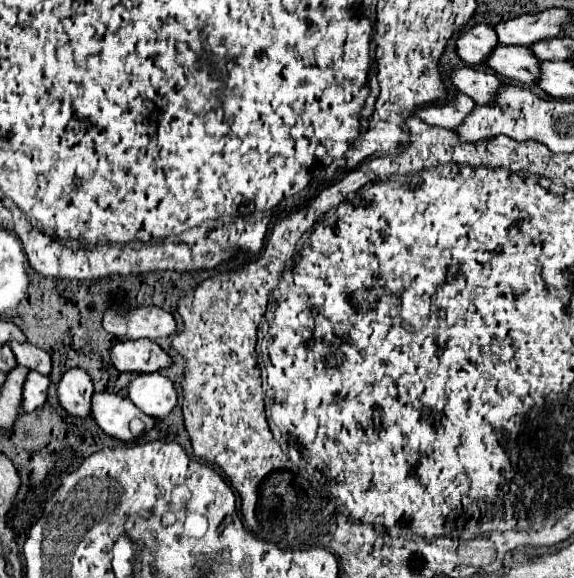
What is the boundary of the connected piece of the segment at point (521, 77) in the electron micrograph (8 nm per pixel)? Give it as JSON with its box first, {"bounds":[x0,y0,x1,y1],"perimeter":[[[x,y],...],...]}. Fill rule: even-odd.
{"bounds":[487,45,539,83],"perimeter":[[[497,45],[495,51],[487,57],[487,65],[495,75],[517,81],[517,83],[535,83],[539,77],[539,59],[531,55],[527,47],[503,47]]]}

